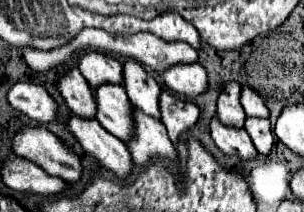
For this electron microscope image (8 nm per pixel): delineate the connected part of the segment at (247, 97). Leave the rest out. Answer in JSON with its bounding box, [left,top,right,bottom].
[241,86,269,118]

